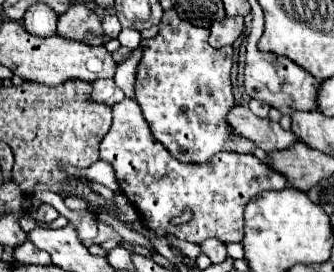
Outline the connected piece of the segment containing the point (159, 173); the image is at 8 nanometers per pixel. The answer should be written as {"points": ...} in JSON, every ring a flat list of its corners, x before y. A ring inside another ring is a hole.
{"points":[[125,97,121,103,113,105,113,125,109,133,101,141,101,159,109,163,115,171,115,177,119,181,121,193,133,203,137,209,141,221,155,231,157,235,175,235,177,239,201,245,205,239,215,237,223,243,239,243,243,239,243,209,249,199,263,191,279,191,285,189,287,179,283,175,277,175,275,171,269,171,269,167,259,161,255,155,241,155,241,153,219,153,207,163,181,163,177,161,151,133,147,121,141,115,141,109,137,101],[185,209,193,211,193,219,185,225,173,225,171,219,179,217]]}

